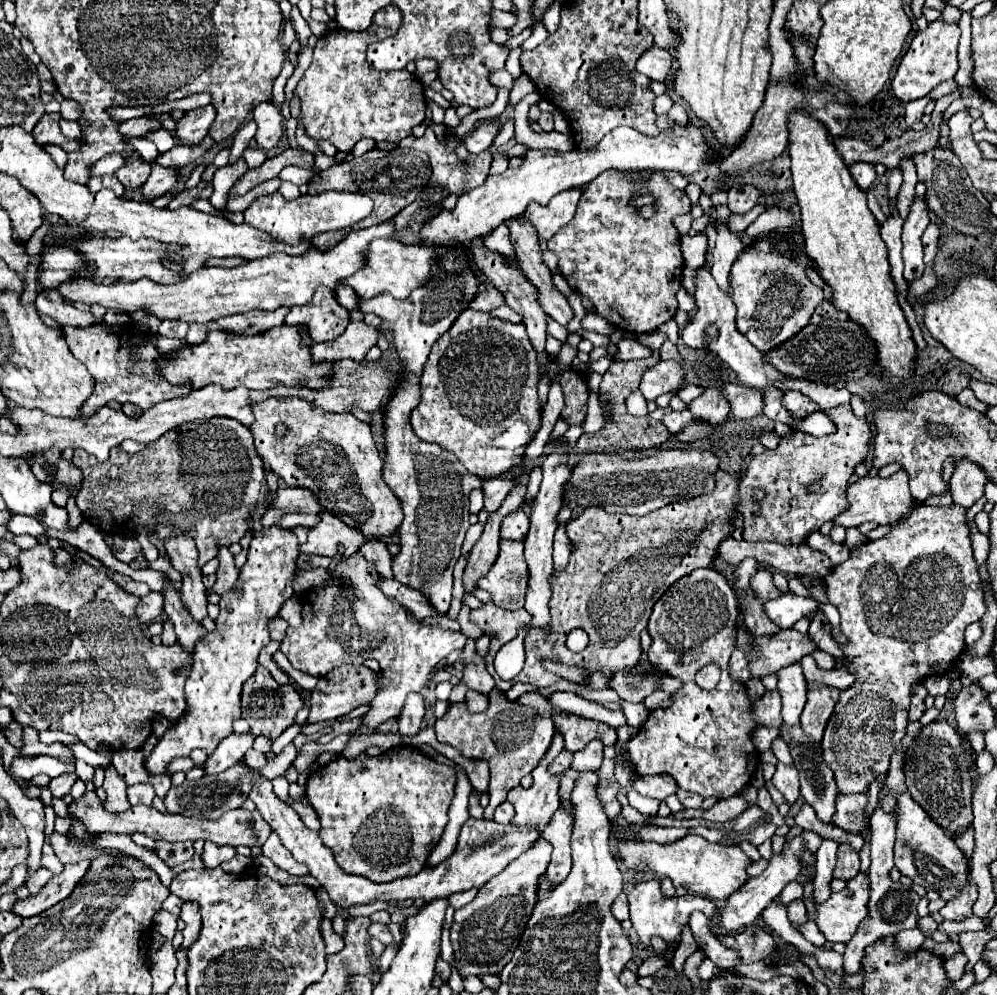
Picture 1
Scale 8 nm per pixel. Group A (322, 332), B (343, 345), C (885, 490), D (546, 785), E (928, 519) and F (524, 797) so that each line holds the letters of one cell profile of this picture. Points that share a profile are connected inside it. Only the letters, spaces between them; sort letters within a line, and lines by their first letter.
A
B
C
D F
E

